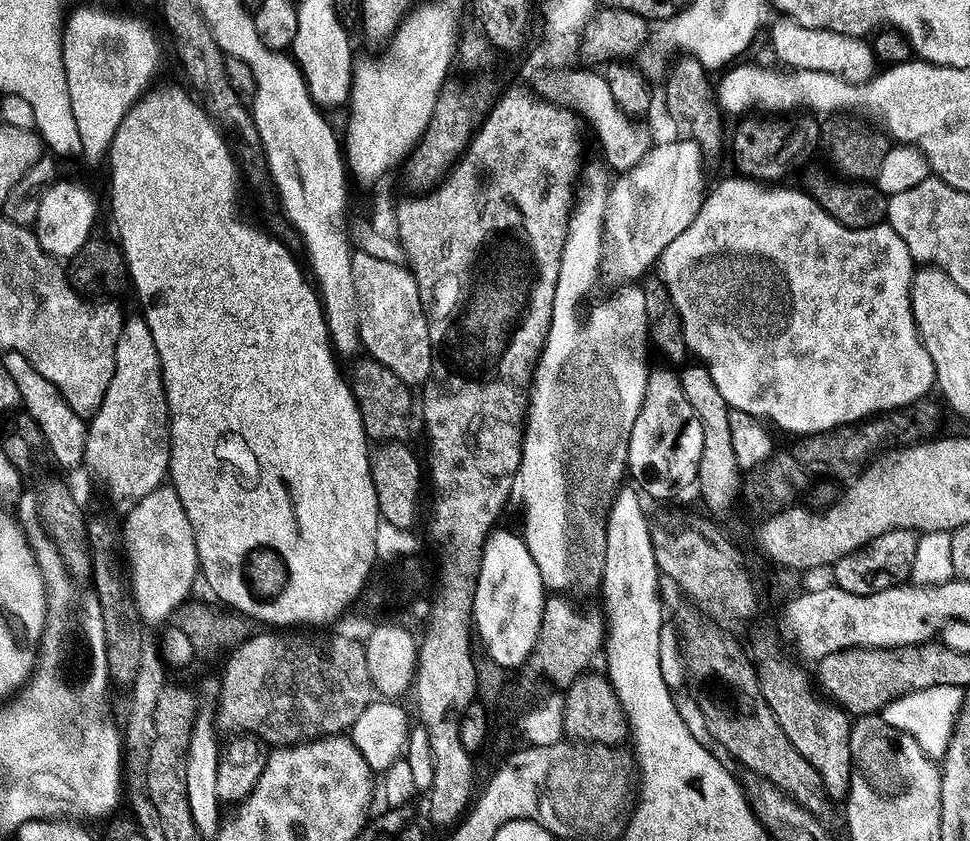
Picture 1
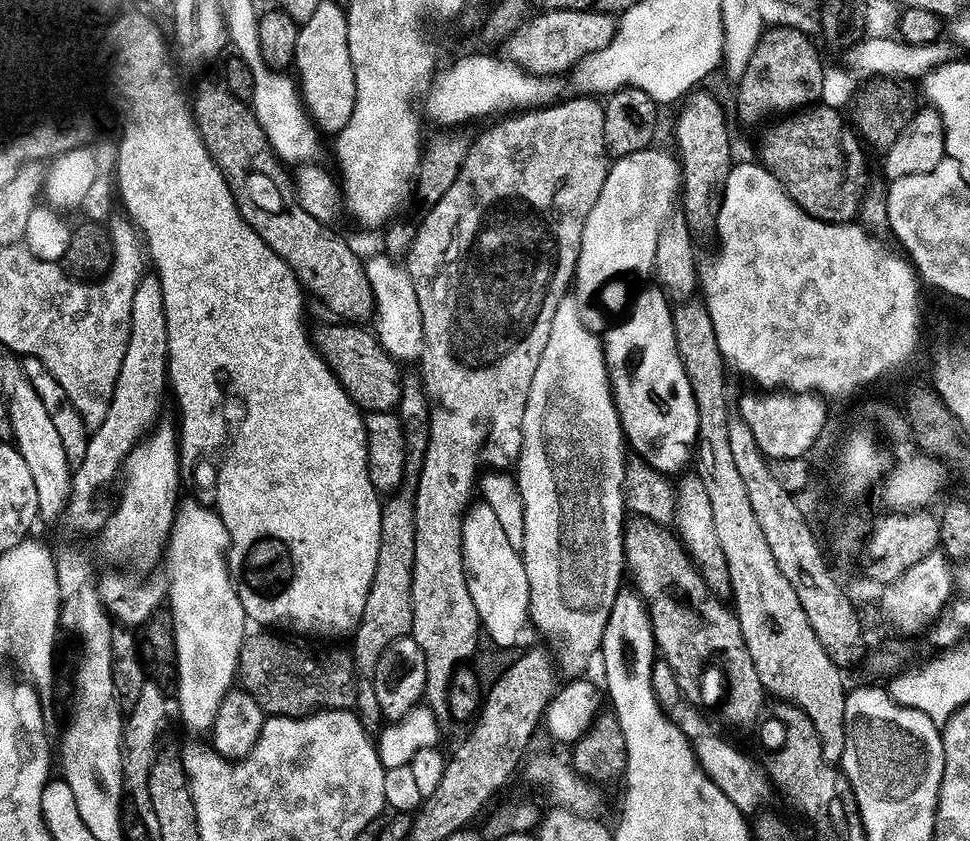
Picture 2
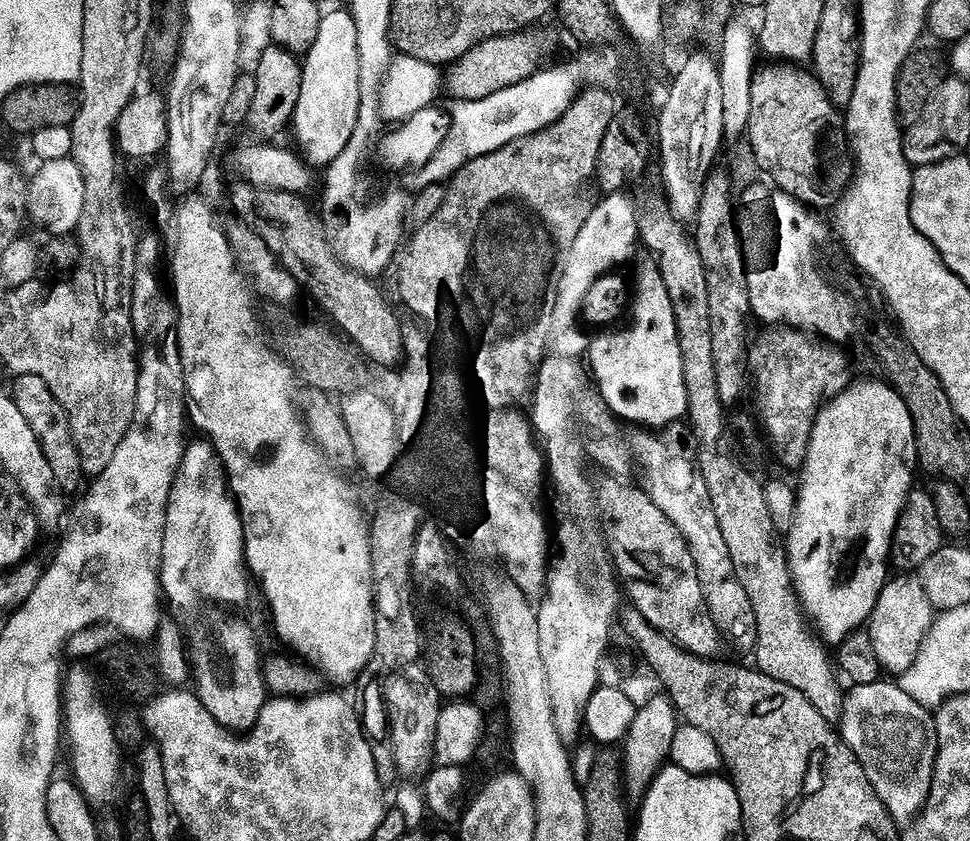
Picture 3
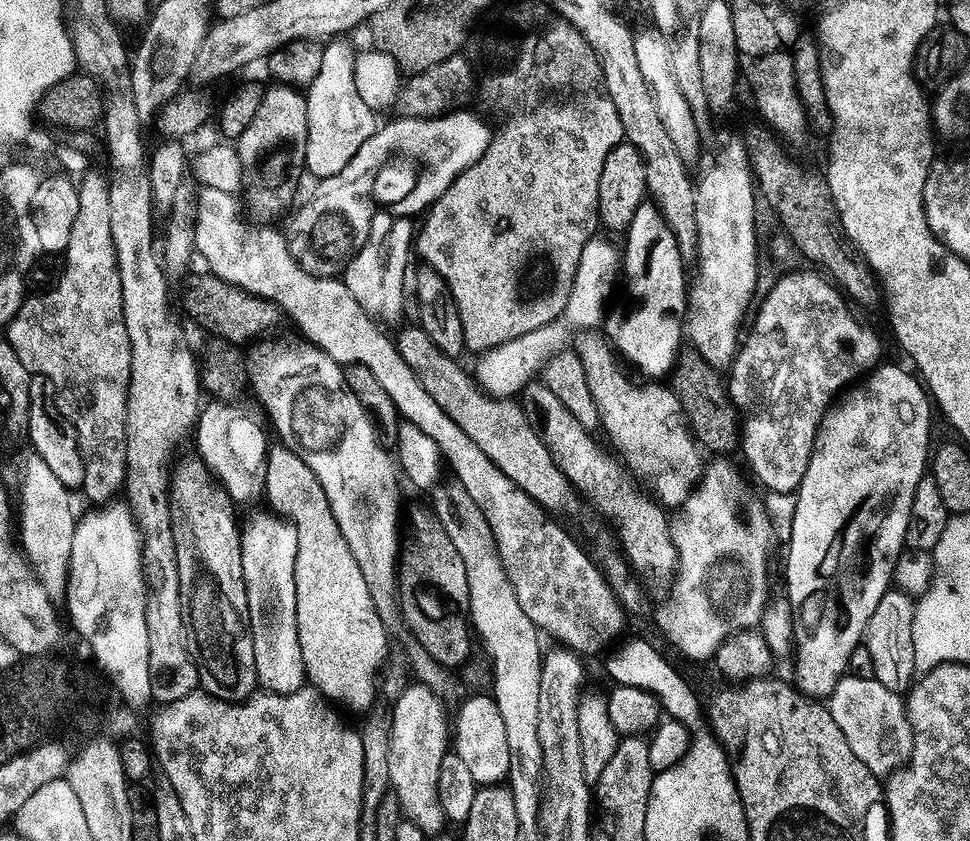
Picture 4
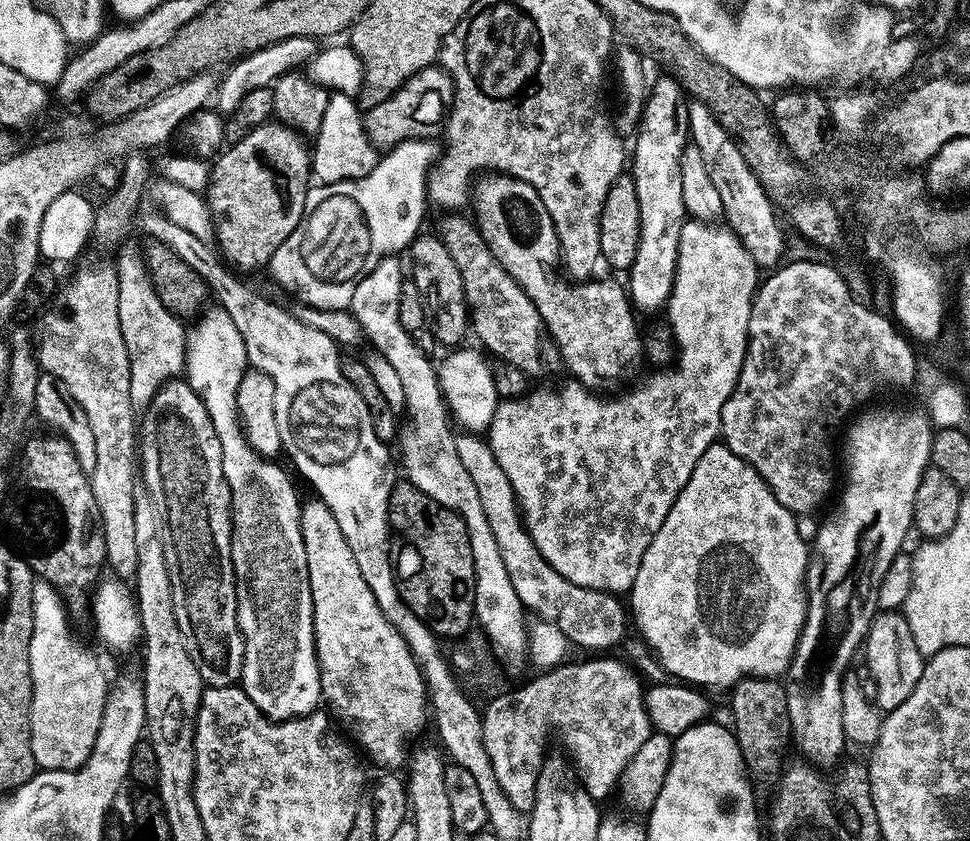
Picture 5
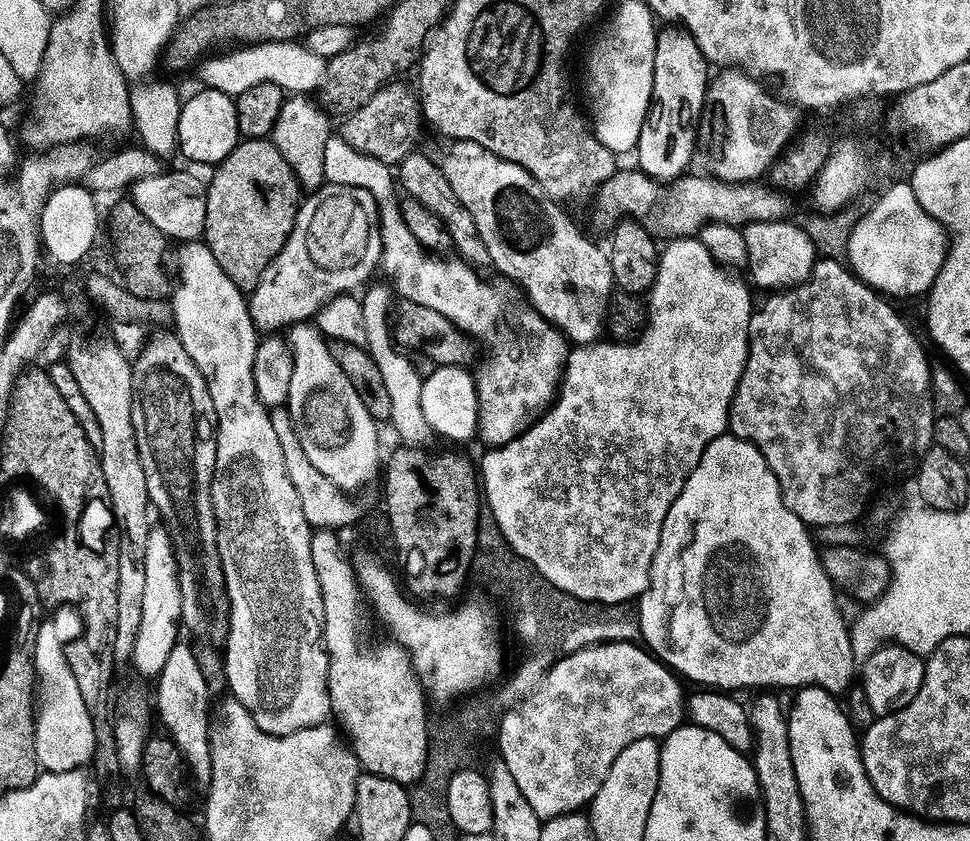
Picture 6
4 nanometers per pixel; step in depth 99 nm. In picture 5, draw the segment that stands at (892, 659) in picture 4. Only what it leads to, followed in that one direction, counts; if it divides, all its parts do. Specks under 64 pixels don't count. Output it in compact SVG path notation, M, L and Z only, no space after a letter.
M900 610L877 611L862 645L862 656L865 656L863 659L869 668L871 691L876 691L874 703L881 710L902 706L902 702L910 698L914 686L918 686L918 678L922 678L926 663L926 657L918 650L914 634L910 634L910 626Z

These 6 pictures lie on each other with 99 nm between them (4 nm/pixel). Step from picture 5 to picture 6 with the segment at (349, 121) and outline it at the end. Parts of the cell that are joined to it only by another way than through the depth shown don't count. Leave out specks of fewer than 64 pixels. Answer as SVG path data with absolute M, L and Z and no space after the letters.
M334 134L326 142L324 179L330 184L361 187L362 190L369 191L379 204L381 258L378 268L380 272L384 271L389 276L387 279L391 287L405 300L418 302L430 310L438 310L438 314L442 314L442 318L450 321L454 328L475 341L479 347L480 344L484 347L484 361L474 368L478 440L481 440L484 446L499 446L520 435L529 418L535 417L537 413L551 405L564 375L564 365L568 363L569 341L565 340L564 335L549 320L542 318L542 314L536 312L536 309L528 303L528 297L525 296L524 291L511 280L505 278L483 280L476 273L479 271L467 260L459 258L444 260L448 258L433 254L420 245L406 226L401 209L396 204L395 206L388 204L392 200L392 184L394 188L394 172L389 165L378 158L368 156L365 152L354 150L339 134Z

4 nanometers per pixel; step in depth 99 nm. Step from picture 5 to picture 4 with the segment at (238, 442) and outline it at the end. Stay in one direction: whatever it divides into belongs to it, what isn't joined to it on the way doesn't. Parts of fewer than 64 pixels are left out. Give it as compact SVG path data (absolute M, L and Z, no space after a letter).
M271 510L256 512L240 535L242 574L246 582L248 621L254 642L256 683L265 692L286 694L305 687L302 646L298 646L296 617L296 559L298 534L295 524Z

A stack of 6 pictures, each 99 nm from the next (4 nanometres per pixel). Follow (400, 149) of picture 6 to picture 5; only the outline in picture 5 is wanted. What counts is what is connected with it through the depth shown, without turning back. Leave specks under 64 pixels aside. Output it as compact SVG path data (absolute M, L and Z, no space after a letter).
M433 66L418 70L401 86L386 102L378 102L378 106L367 109L363 113L364 129L370 142L378 150L389 150L404 140L422 140L435 137L436 127L443 125L446 113L452 107L454 86L446 69Z

